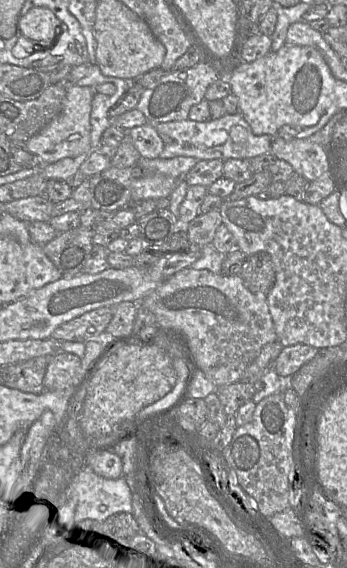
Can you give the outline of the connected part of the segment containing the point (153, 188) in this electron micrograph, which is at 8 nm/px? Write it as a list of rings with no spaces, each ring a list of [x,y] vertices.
[[[193,157],[140,158],[137,165],[144,177],[136,178],[132,183],[131,205],[143,200],[170,197],[177,184],[186,180],[186,175],[197,162]]]

